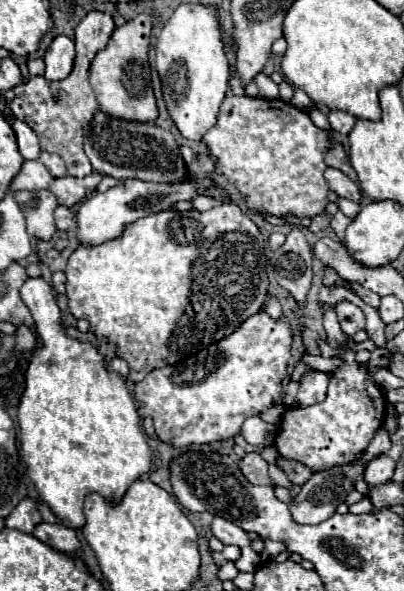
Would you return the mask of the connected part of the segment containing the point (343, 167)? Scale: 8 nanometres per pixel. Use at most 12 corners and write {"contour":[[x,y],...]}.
{"contour":[[339,142],[325,152],[325,164],[345,172],[357,180]]}

